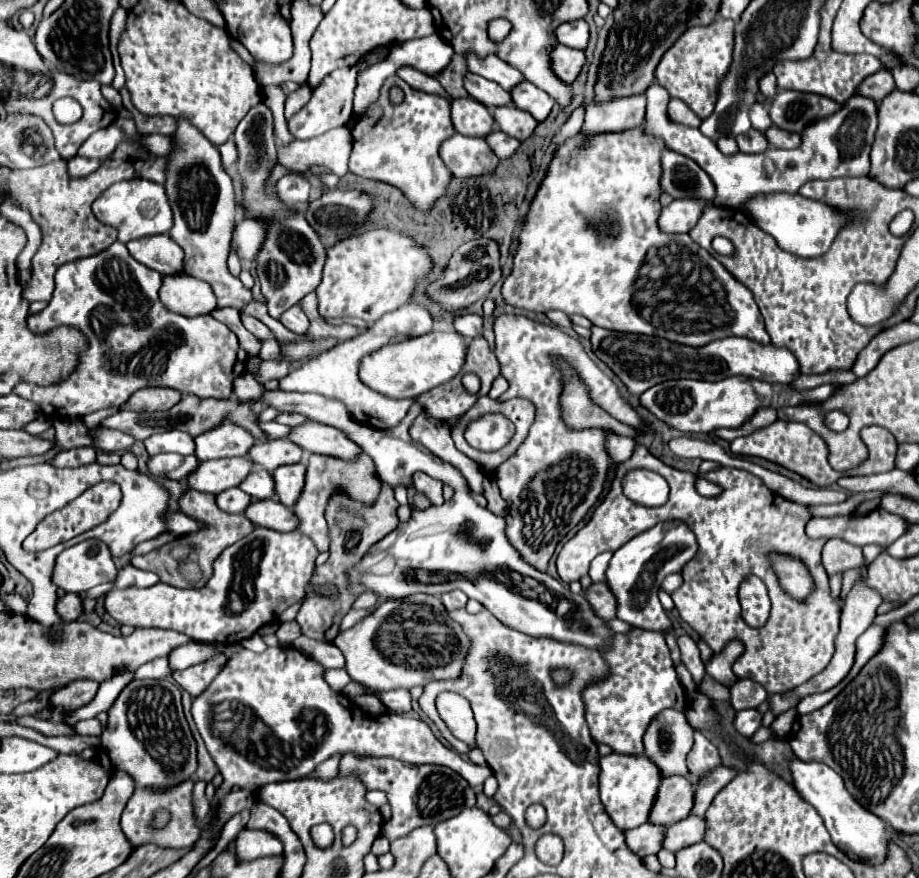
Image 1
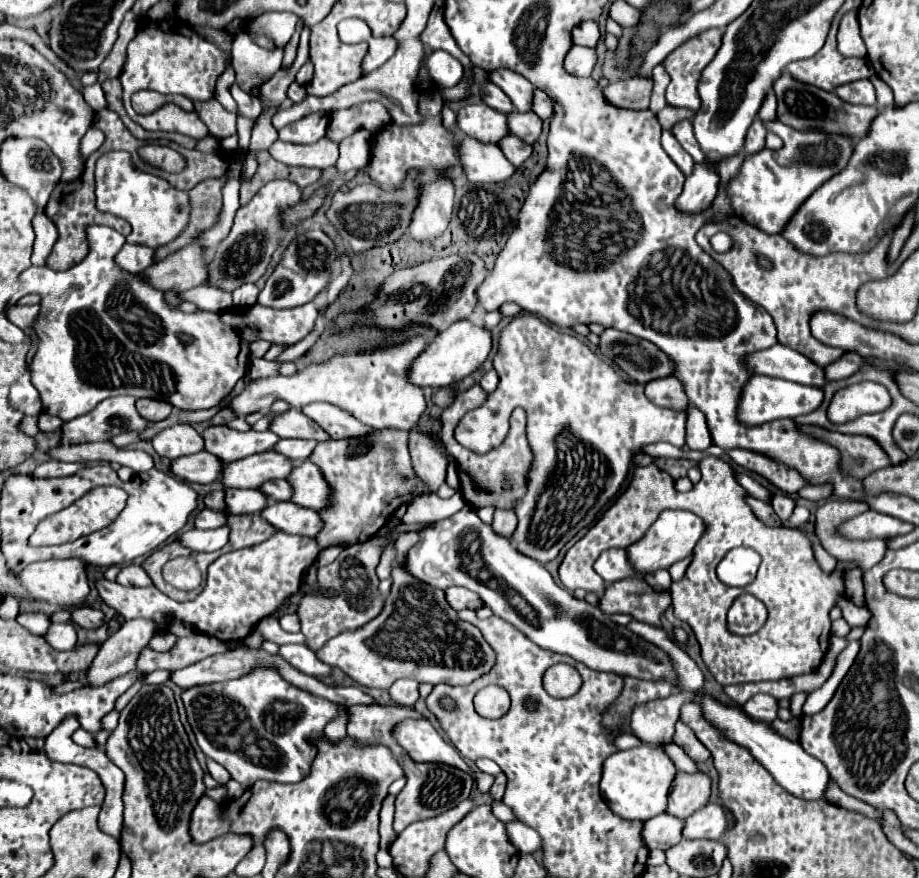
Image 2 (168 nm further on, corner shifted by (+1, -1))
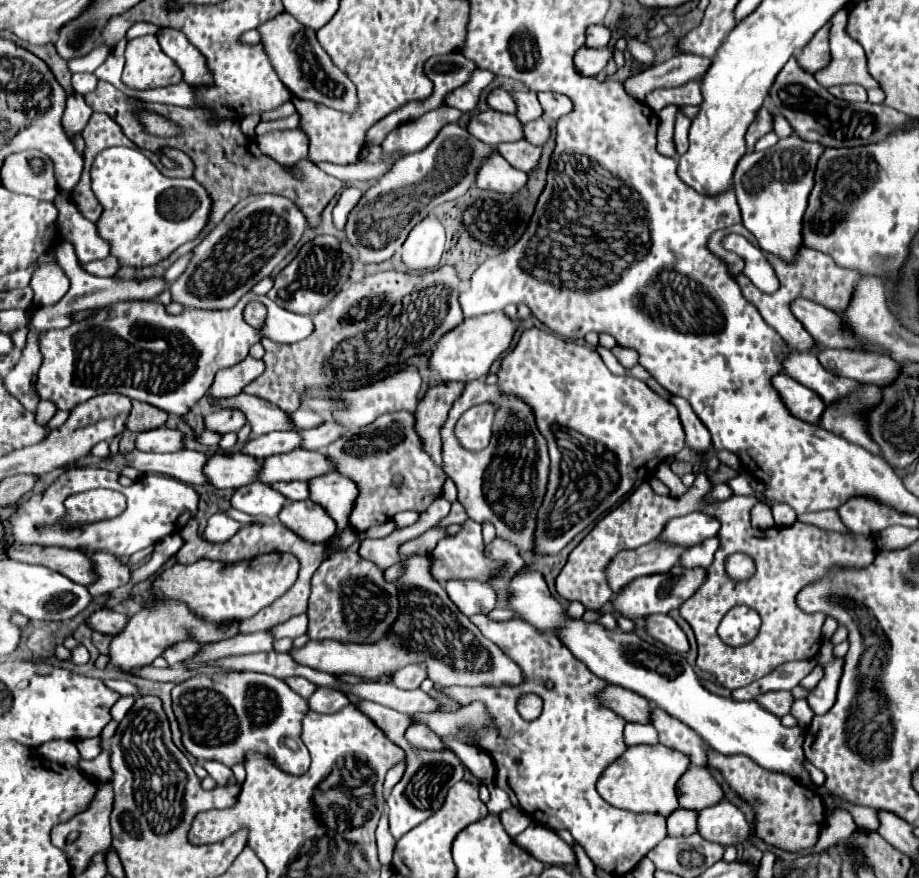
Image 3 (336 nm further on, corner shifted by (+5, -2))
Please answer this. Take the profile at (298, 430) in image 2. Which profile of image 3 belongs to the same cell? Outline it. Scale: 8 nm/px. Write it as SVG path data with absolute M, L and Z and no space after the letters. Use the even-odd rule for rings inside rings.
M239 393L229 399L219 399L213 401L213 407L223 407L223 405L233 405L233 409L241 409L251 423L251 429L255 435L265 435L271 431L301 431L291 417L277 409L277 405L271 405L269 401L261 401L259 397Z

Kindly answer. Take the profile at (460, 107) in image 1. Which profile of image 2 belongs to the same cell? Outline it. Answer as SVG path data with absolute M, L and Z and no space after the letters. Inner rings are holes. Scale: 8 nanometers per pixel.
M483 102L461 108L457 114L457 128L479 142L493 144L499 144L499 140L509 134L507 114L501 114Z

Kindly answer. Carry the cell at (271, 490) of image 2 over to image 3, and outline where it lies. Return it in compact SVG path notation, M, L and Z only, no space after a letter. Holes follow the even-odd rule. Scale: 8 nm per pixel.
M289 481L289 483L273 483L273 489L277 489L283 497L287 497L289 501L303 501L309 497L309 489L307 483L303 481Z

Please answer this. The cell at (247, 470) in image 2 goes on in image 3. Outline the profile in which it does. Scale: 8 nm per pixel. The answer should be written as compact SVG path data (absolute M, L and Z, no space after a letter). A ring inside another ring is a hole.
M295 449L289 453L267 457L257 473L257 479L267 479L267 481L259 481L267 485L277 481L309 481L329 471L333 471L333 465L323 453Z

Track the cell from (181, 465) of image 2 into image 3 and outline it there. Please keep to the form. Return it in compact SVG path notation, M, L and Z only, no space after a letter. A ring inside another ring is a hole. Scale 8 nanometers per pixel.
M215 453L207 459L203 475L217 489L237 489L253 483L253 473L259 465L261 459L245 457L243 453Z

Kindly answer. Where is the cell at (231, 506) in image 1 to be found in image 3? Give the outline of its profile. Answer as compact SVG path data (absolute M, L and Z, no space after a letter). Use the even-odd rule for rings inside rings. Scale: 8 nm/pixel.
M249 483L239 489L235 489L231 497L231 505L243 513L249 513L261 521L275 519L277 513L283 509L287 503L281 493L273 491L271 485L261 485L261 483Z

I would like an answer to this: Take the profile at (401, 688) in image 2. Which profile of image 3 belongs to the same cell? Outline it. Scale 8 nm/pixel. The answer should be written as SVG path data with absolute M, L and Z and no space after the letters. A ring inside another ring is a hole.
M407 665L405 669L401 669L393 675L393 683L399 689L419 689L423 679L425 679L425 667L423 665Z

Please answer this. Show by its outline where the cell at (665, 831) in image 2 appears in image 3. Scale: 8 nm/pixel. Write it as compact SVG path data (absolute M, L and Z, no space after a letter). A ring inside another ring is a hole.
M675 809L671 815L667 815L667 835L679 837L679 835L691 835L697 831L697 811L689 809Z

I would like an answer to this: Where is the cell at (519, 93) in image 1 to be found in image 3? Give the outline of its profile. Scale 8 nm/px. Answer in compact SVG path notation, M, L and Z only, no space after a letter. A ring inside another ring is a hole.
M537 93L537 97L539 97L539 103L543 107L543 119L549 121L549 123L557 121L559 117L567 115L573 109L571 101L565 95L559 95L559 93Z

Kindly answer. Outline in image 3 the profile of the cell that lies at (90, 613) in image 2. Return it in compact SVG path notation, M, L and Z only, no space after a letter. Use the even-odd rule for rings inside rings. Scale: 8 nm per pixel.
M99 609L99 611L91 613L85 623L87 623L87 627L91 627L93 631L107 633L107 635L115 635L115 633L119 633L119 631L125 627L127 617L121 615L121 613L111 611L111 609Z

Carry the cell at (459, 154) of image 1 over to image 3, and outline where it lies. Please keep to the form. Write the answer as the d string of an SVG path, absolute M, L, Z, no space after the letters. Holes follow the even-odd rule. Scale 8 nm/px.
M499 151L487 155L477 169L477 187L497 193L515 193L527 181L527 173L511 167Z

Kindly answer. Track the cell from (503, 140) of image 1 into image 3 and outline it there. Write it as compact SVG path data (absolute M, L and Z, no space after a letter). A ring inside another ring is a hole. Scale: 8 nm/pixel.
M525 139L513 143L501 143L497 149L515 169L525 173L529 173L539 163L541 157L541 147L529 145Z

